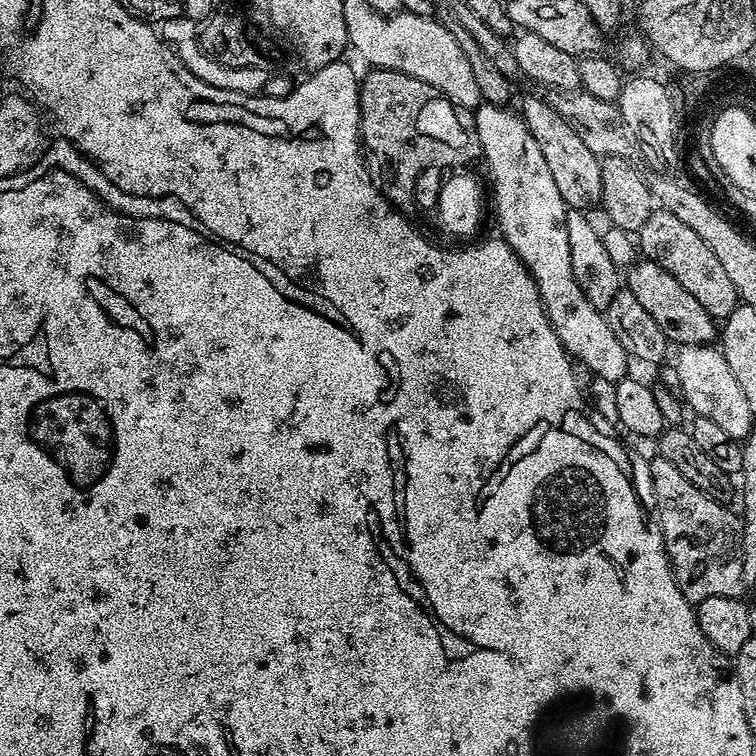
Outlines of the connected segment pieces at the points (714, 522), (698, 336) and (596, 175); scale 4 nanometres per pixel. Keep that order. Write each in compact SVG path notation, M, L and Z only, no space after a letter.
M656 458L648 468L648 476L652 479L652 500L656 503L654 508L655 523L660 526L660 533L664 539L664 553L672 567L672 577L676 579L676 585L682 590L682 594L694 606L701 604L706 598L722 598L734 596L737 598L745 595L744 579L742 578L742 550L740 538L742 524L736 516L721 501L707 496L694 482L682 478L678 466L670 462Z
M637 259L627 269L626 291L638 298L638 302L649 312L650 318L658 322L662 334L666 334L666 338L673 345L711 345L717 339L717 321L713 320L712 315L671 274L666 274L666 270L662 270L662 266L658 266L652 260Z
M528 96L518 107L519 115L524 117L530 134L534 134L534 142L542 150L542 158L546 158L546 166L558 185L558 194L562 194L565 205L572 210L588 210L591 204L600 204L602 194L601 157L595 156L587 148L586 142L578 138L570 122L558 114L555 103L543 100L540 96Z

